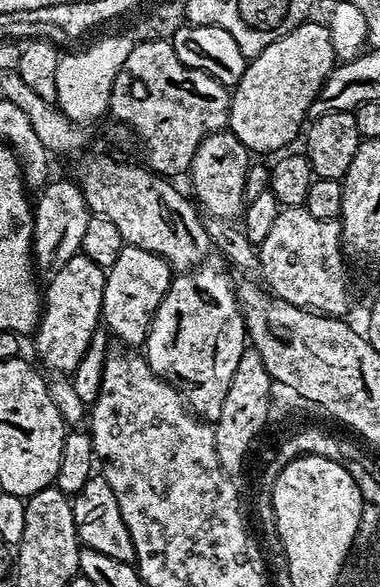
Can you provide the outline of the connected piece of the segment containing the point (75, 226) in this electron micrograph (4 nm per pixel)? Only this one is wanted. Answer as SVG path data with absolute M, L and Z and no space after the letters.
M73 180L67 182L48 181L47 185L38 191L39 199L33 202L33 240L31 252L33 266L36 271L44 270L47 276L59 270L74 254L80 253L85 240L85 228L93 217L87 207L81 188Z

